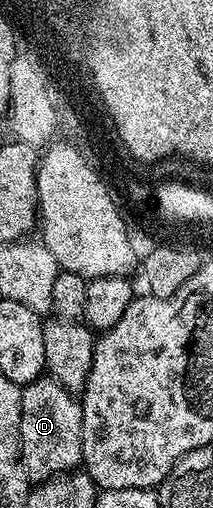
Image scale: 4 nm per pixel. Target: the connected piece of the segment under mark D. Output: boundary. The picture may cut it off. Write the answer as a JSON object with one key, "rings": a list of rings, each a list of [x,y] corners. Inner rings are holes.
{"rings":[[[50,375],[30,381],[28,385],[22,386],[22,391],[19,455],[23,459],[23,466],[27,468],[28,478],[32,482],[40,483],[51,477],[59,477],[62,473],[78,470],[83,464],[83,406],[80,398]]]}

